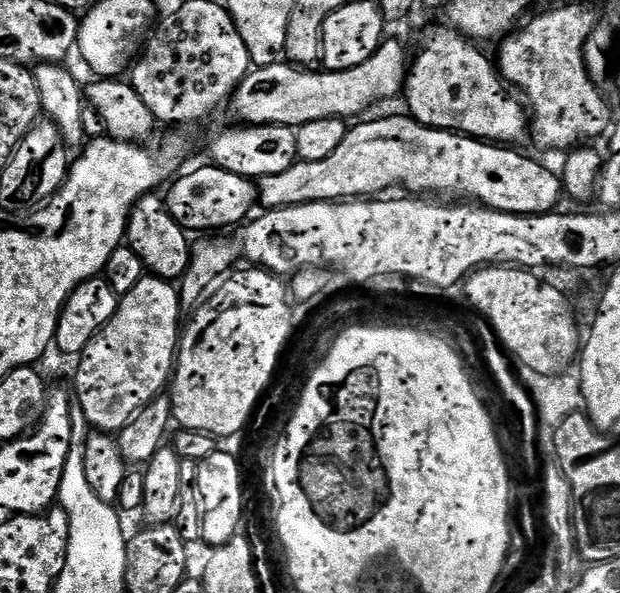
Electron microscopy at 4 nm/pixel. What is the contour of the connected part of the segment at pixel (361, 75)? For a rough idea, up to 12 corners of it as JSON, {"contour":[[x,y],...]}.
{"contour":[[385,38],[362,65],[287,61],[239,80],[254,127],[355,120],[399,96],[410,55]]}

